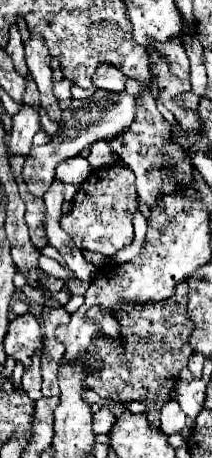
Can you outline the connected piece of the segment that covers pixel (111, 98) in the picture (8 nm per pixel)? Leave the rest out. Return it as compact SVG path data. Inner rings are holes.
M97 89L93 95L89 95L87 99L79 99L79 101L71 101L71 107L63 111L61 123L59 123L59 131L53 135L53 141L41 147L33 147L31 153L25 159L25 167L23 167L23 179L27 183L27 189L37 195L43 197L47 193L47 189L51 187L53 181L53 173L55 167L69 157L79 155L87 145L107 139L111 135L121 133L123 129L131 127L133 117L135 117L135 107L137 107L137 97L129 95L125 91L121 93L107 93L105 89Z

